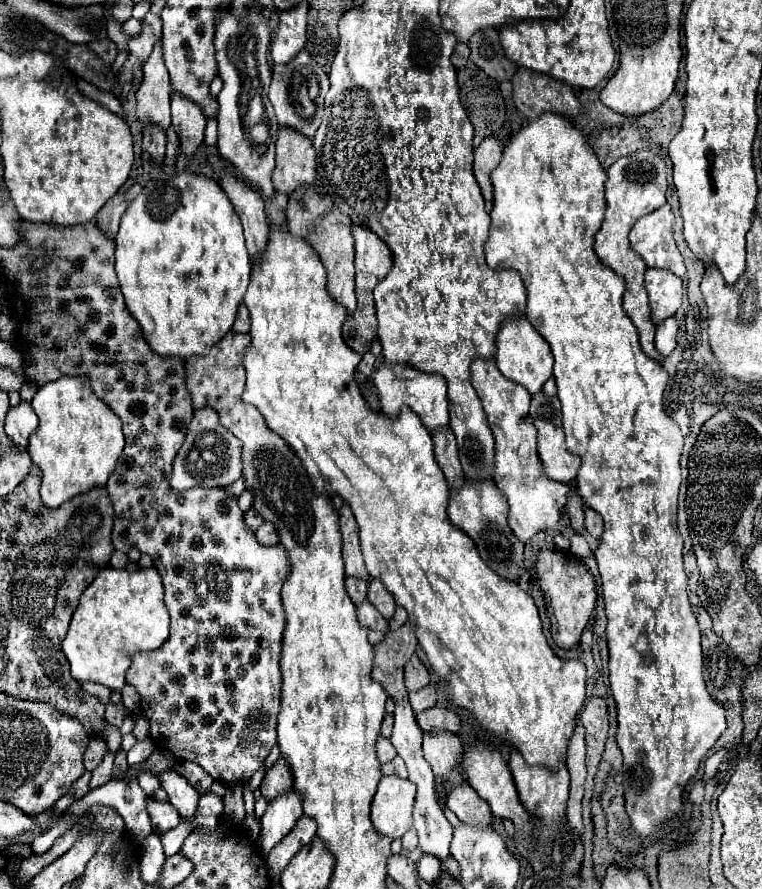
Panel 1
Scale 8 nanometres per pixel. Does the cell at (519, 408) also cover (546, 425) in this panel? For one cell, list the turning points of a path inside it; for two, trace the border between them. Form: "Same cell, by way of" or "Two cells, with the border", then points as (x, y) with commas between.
Two cells, with the border (532, 396), (530, 418), (532, 418), (537, 428), (537, 453), (543, 473), (559, 483), (573, 485)

